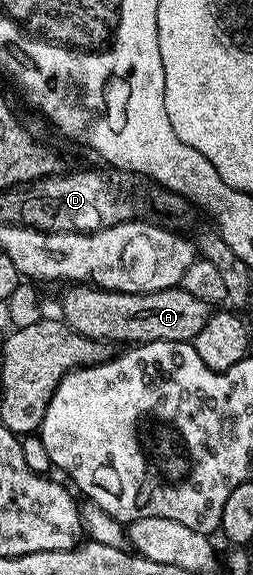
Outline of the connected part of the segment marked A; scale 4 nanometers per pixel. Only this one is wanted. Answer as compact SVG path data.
M74 284L69 287L70 291L62 298L62 314L66 325L72 327L76 332L80 332L80 336L88 336L97 342L109 342L117 344L117 342L126 342L122 344L141 344L143 342L188 342L193 343L196 332L200 332L200 328L204 328L204 324L208 322L212 313L211 303L205 302L197 296L192 296L192 292L184 292L181 288L172 290L161 290L160 292L148 292L147 294L118 294L115 290L104 290L93 284Z

